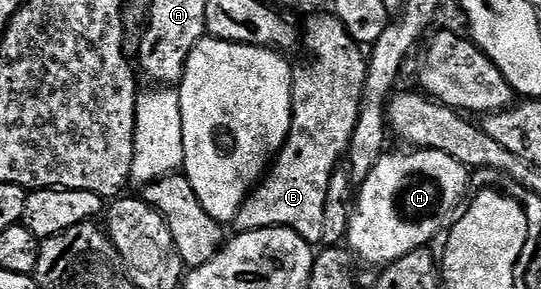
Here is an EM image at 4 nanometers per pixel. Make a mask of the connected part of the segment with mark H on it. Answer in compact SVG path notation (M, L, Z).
M418 148L407 152L411 154L391 153L384 153L383 159L375 165L373 172L358 187L345 239L350 253L358 261L360 258L371 266L379 266L378 268L390 266L392 262L404 258L409 252L430 247L432 245L430 242L439 233L440 235L444 233L445 227L452 221L453 215L460 209L461 203L469 194L468 167L453 160L453 156L445 152Z

